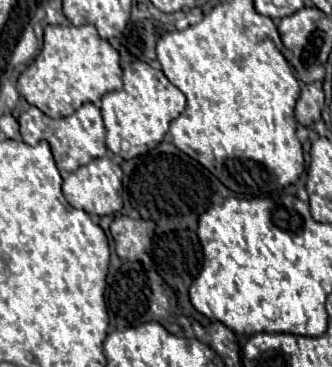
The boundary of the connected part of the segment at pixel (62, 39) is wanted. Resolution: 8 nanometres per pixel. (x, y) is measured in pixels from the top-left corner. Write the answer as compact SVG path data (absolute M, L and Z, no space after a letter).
M48 25L44 47L32 65L18 77L18 93L42 113L60 119L84 103L98 105L102 95L122 89L122 67L118 51L98 35L94 25Z

